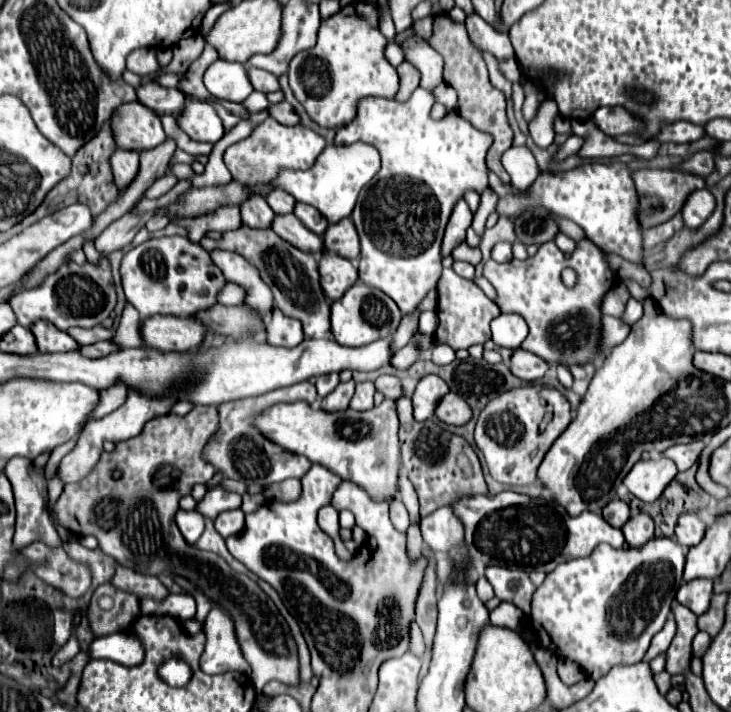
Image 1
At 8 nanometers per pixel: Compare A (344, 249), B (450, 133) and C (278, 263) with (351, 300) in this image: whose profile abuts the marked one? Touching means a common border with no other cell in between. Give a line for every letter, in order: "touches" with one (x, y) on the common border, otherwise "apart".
A: apart
B: touches (386, 295)
C: touches (329, 319)

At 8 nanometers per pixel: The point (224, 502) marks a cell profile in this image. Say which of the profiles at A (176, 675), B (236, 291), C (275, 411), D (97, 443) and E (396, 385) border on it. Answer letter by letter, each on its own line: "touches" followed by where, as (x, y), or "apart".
A: apart
B: apart
C: apart
D: apart
E: apart

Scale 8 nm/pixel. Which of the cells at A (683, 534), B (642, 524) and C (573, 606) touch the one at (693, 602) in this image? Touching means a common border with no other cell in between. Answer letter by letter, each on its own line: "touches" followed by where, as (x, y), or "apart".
A: apart
B: apart
C: touches (676, 591)

